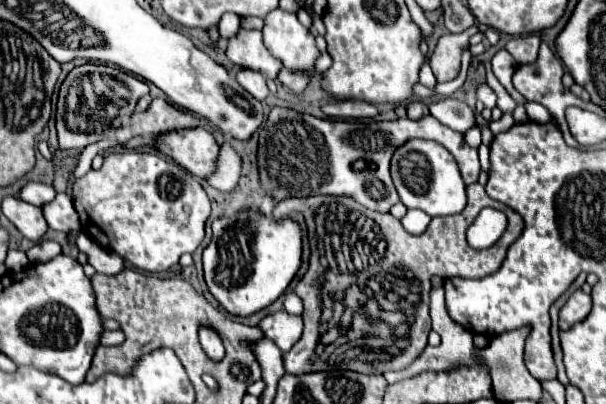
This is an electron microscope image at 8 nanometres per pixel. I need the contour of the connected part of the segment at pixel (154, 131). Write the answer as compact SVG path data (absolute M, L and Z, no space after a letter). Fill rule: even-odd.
M154 99L144 113L134 113L126 127L116 129L118 141L128 141L132 137L148 135L166 135L170 131L194 129L200 125L200 119L188 111L180 111L164 99Z

